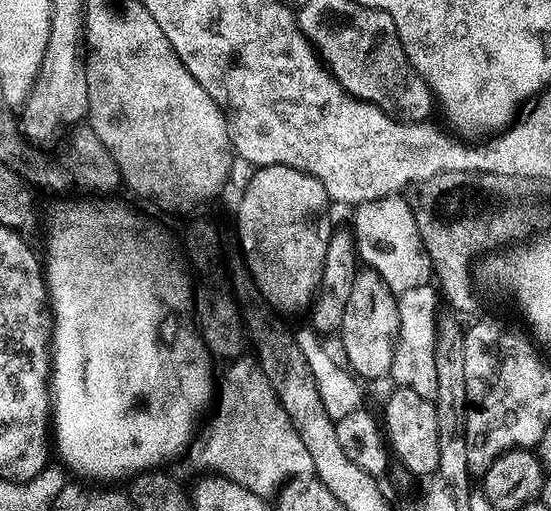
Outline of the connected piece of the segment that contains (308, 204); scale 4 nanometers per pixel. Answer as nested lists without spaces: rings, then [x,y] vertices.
[[[262,165],[254,168],[249,181],[240,190],[241,202],[237,205],[237,237],[245,252],[244,264],[257,284],[257,292],[266,306],[285,313],[308,310],[321,288],[323,255],[327,255],[329,238],[333,236],[334,222],[329,222],[331,202],[323,183],[295,167]]]

